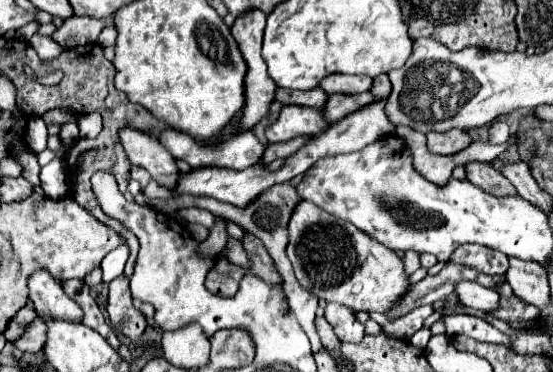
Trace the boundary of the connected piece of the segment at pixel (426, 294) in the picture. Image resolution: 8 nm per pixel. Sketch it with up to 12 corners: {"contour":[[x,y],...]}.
{"contour":[[455,262],[437,276],[413,284],[401,304],[399,318],[419,306],[443,302],[459,280],[497,288],[505,276],[489,276]]}

